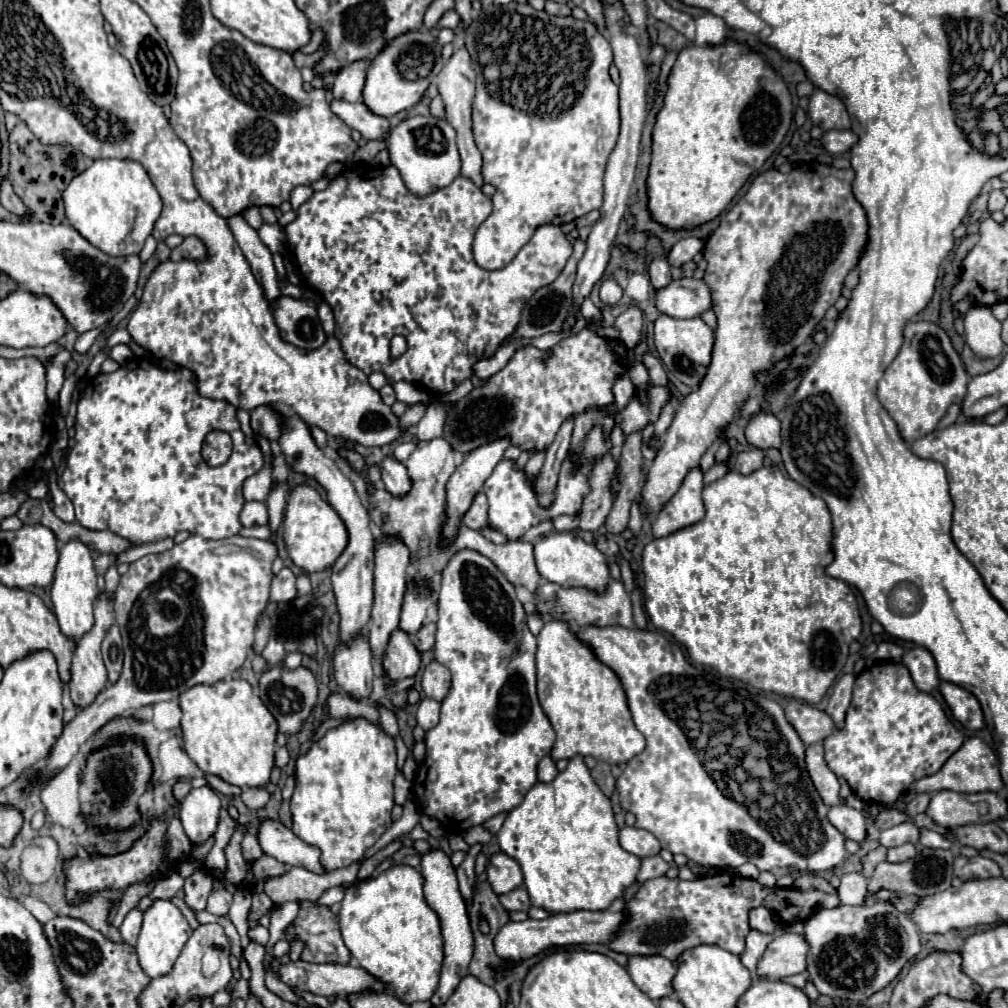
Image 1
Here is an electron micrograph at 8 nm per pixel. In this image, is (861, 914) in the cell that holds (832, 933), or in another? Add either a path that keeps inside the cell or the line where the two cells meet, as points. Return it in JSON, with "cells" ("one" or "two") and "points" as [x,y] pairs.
{"cells":"one","points":[[846,931],[859,918]]}

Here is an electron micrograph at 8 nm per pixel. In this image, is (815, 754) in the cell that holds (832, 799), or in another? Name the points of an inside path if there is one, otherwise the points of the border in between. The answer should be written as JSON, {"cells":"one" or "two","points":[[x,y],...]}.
{"cells":"one","points":[[826,777]]}

